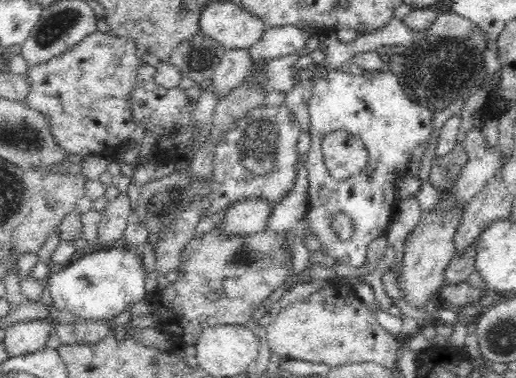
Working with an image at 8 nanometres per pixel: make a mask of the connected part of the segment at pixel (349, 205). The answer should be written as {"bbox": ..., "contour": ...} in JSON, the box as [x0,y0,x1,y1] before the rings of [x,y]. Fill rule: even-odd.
{"bbox":[304,68,436,268],"contour":[[[388,68],[373,70],[371,75],[353,75],[346,69],[331,70],[316,80],[312,89],[312,96],[308,101],[311,129],[311,149],[307,153],[307,172],[309,172],[309,209],[304,215],[304,220],[309,225],[312,235],[320,242],[324,253],[339,259],[341,264],[361,268],[366,261],[367,245],[376,237],[387,232],[392,213],[395,211],[397,183],[407,173],[407,163],[413,157],[415,148],[423,143],[428,143],[433,133],[432,117],[436,110],[429,109],[420,103],[411,101],[400,86],[397,76]],[[337,130],[357,135],[365,145],[368,152],[368,165],[357,176],[345,180],[335,180],[329,174],[323,162],[322,141],[325,135]],[[333,214],[345,214],[351,218],[355,233],[351,239],[342,242],[332,230]]]}

